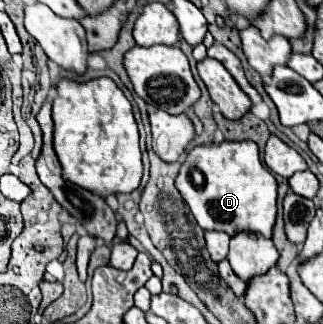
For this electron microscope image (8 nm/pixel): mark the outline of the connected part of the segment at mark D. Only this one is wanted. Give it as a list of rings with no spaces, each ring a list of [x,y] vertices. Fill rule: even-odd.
[[[223,141],[221,145],[201,145],[187,153],[175,181],[183,199],[187,201],[195,221],[205,231],[225,231],[235,235],[239,231],[273,235],[277,219],[277,181],[261,165],[259,147],[253,141]],[[193,171],[203,175],[203,185],[193,181]]]

